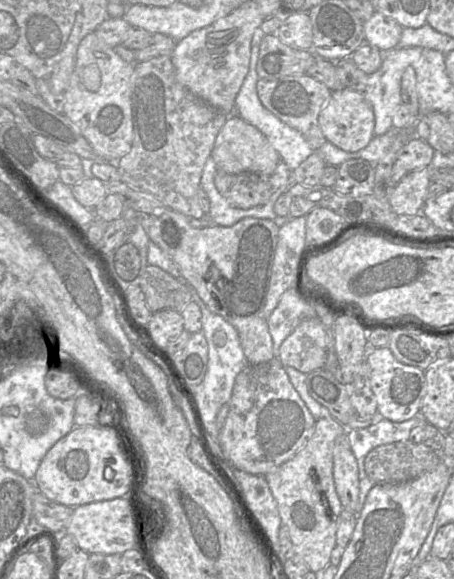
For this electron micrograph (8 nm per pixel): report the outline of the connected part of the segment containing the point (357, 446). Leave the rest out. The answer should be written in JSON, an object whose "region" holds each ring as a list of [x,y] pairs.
{"region":[[[420,412],[412,419],[393,422],[381,419],[366,428],[347,430],[347,438],[352,453],[357,460],[359,470],[359,501],[357,513],[359,514],[365,502],[367,494],[375,483],[368,477],[364,469],[364,460],[367,454],[374,448],[400,441],[408,441],[410,432],[416,426],[428,424]]]}

